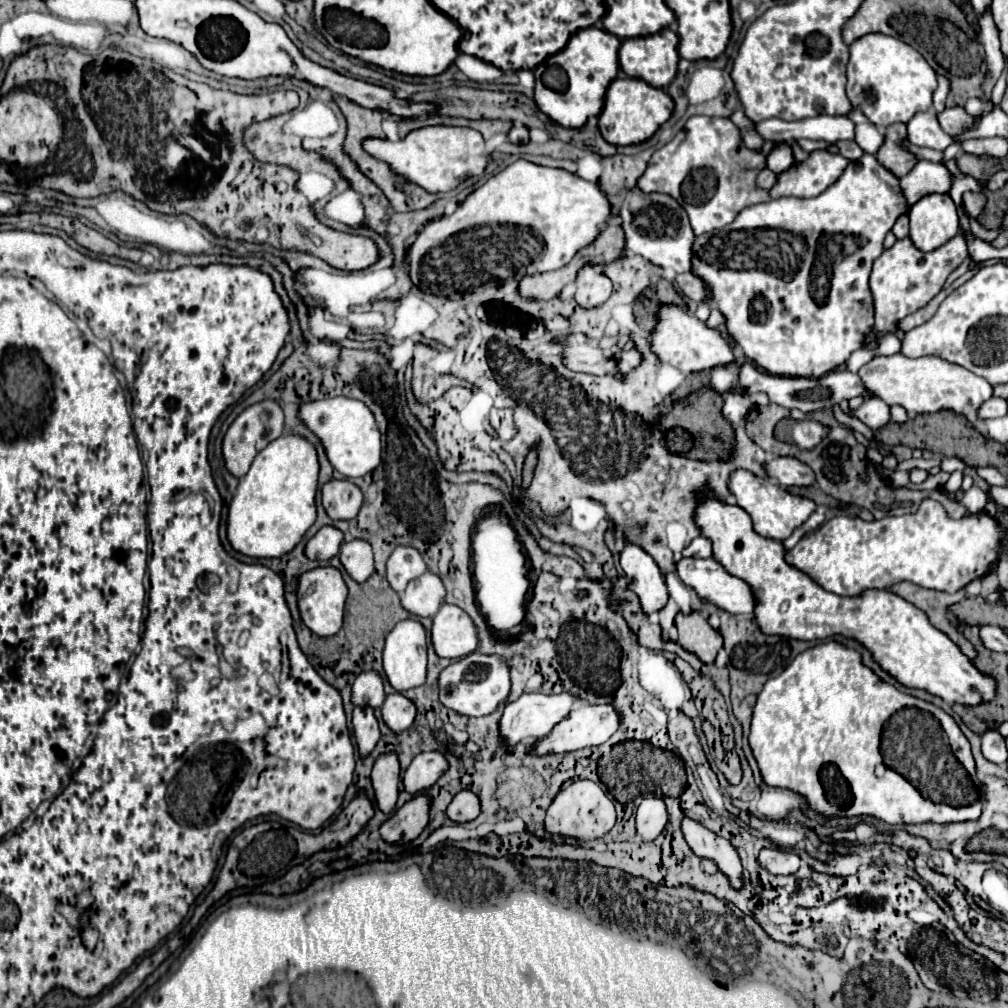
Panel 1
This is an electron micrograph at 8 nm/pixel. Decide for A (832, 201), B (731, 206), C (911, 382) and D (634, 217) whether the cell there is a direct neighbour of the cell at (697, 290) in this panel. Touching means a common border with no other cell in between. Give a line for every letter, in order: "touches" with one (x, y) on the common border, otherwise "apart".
A: touches (705, 283)
B: apart
C: apart
D: touches (682, 273)

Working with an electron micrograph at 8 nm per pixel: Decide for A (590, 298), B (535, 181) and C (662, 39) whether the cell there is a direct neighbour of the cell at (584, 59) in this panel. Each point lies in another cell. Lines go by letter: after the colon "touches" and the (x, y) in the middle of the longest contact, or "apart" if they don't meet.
A: apart
B: apart
C: touches (617, 57)

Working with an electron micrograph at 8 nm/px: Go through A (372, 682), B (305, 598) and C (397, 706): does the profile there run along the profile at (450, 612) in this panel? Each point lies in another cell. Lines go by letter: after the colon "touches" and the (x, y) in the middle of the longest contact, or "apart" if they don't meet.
A: apart
B: apart
C: apart

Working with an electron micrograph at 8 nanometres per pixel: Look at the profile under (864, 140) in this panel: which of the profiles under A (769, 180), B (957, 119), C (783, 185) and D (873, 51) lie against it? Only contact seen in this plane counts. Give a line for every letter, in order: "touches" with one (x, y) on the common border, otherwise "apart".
A: apart
B: apart
C: apart
D: touches (875, 125)

